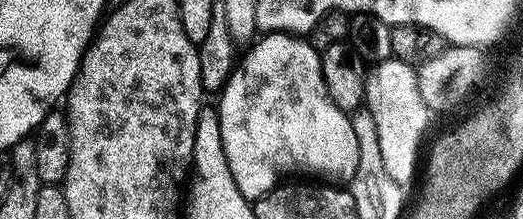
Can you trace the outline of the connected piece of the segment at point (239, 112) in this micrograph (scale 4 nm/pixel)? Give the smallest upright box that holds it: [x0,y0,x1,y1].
[216,33,360,201]

